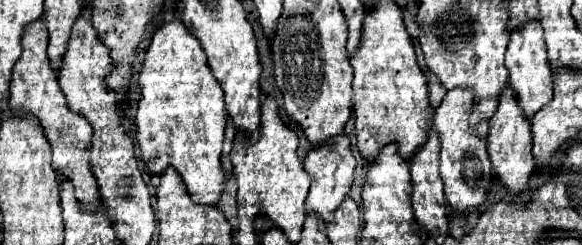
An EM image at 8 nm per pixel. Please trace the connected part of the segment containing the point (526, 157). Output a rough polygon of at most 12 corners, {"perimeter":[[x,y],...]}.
{"perimeter":[[508,87],[490,119],[488,155],[512,193],[536,171],[532,125]]}

